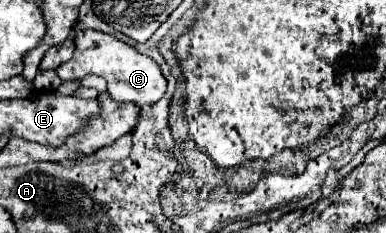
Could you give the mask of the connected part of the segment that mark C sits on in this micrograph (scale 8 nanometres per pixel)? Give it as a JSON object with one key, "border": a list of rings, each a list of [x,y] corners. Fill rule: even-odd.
{"border":[[[78,29],[74,35],[74,41],[76,41],[74,57],[56,69],[62,81],[82,79],[88,73],[96,73],[106,79],[108,93],[112,99],[124,101],[124,103],[132,101],[138,107],[152,105],[166,93],[166,77],[162,75],[162,69],[158,67],[158,63],[152,57],[138,53],[134,47],[116,39],[114,35],[94,31],[94,29]]]}

